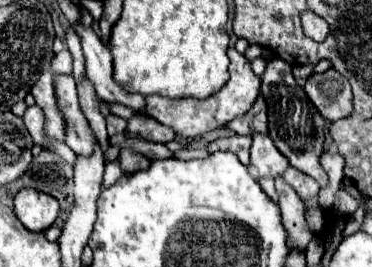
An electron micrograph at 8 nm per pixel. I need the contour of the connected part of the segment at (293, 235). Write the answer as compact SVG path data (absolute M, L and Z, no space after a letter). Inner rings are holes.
M276 177L274 181L276 181L276 191L280 195L278 207L282 213L282 225L288 233L288 245L290 249L306 251L306 245L312 239L312 233L306 223L306 207L298 197L298 193L292 191L292 187L282 177Z

